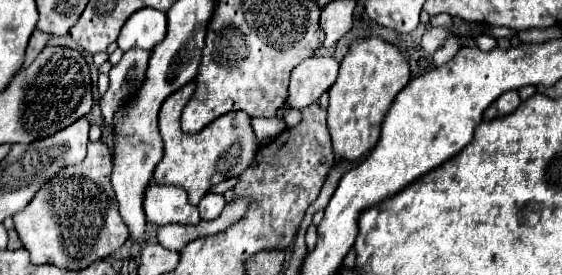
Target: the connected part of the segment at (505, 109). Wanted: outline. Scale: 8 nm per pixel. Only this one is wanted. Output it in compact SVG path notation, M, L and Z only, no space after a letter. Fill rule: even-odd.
M506 91L502 93L502 97L498 97L498 101L494 101L486 111L484 111L484 119L496 119L496 117L504 117L512 111L516 111L516 107L520 105L520 97L518 91Z

